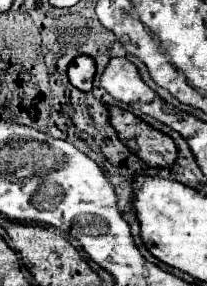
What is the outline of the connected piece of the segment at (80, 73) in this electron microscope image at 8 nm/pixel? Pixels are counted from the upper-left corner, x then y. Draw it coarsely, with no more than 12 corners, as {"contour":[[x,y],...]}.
{"contour":[[80,55],[68,67],[70,83],[90,91],[96,65]]}

